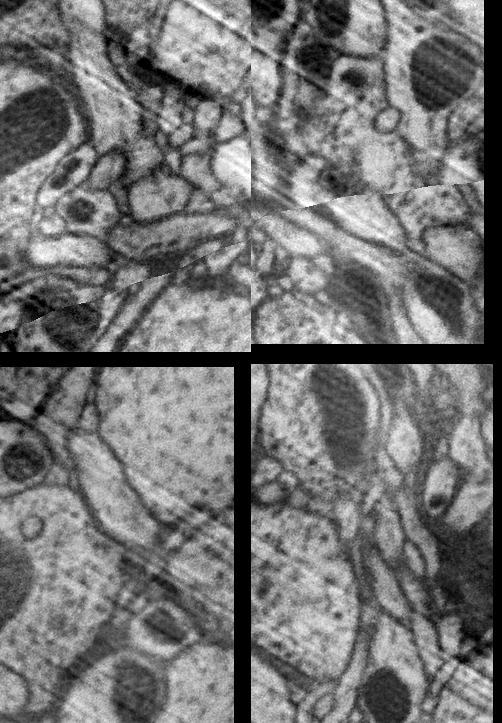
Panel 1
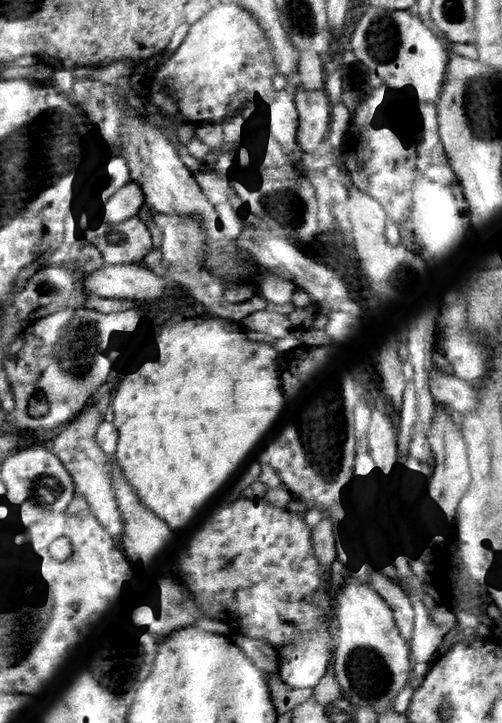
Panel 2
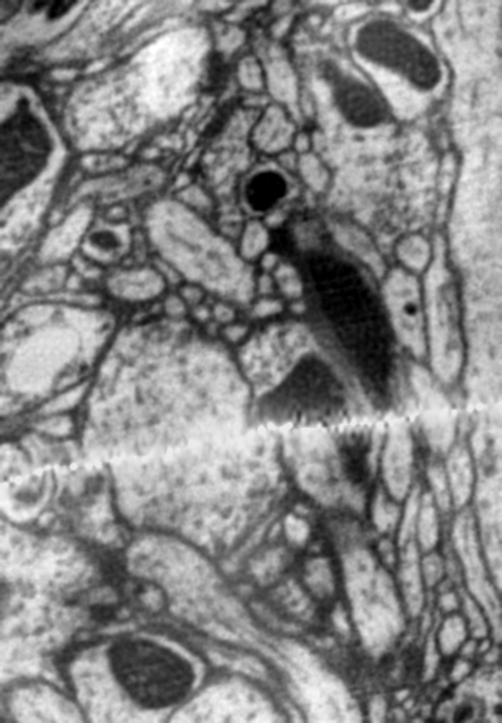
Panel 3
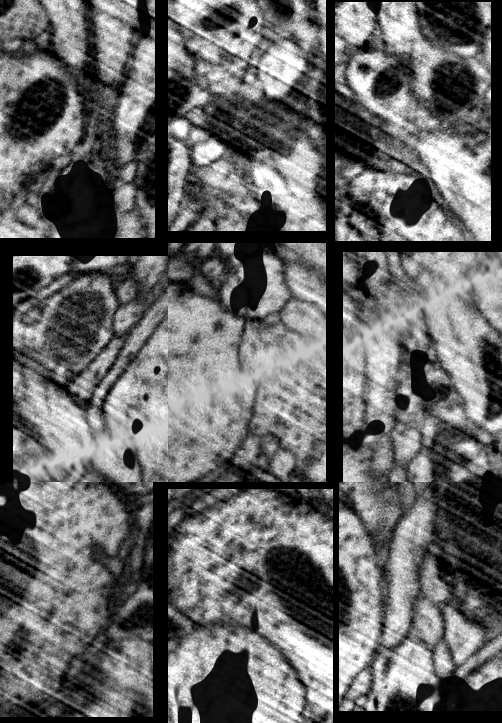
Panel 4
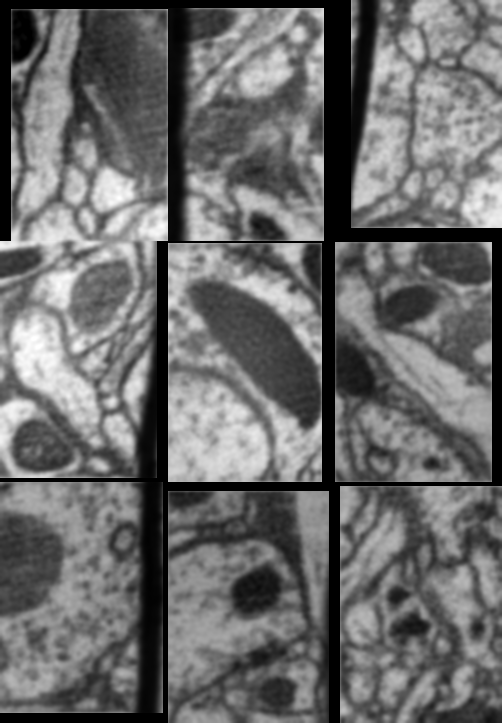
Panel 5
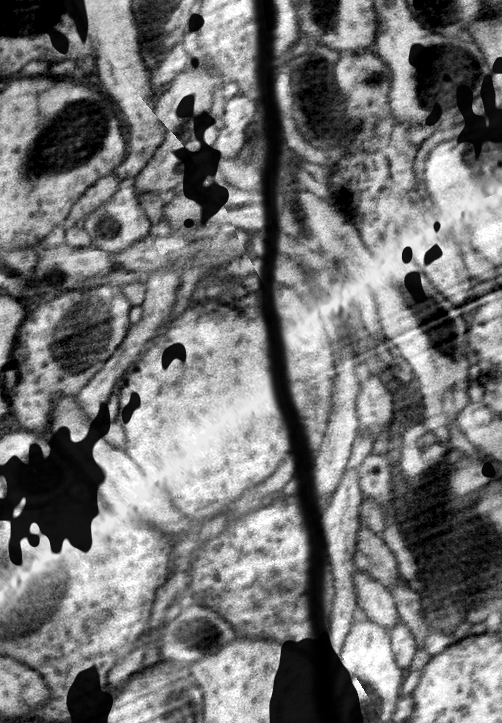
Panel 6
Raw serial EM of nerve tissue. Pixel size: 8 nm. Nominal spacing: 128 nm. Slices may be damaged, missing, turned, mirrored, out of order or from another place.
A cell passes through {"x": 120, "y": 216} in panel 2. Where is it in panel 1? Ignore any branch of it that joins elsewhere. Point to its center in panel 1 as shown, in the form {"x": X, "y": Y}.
{"x": 114, "y": 167}

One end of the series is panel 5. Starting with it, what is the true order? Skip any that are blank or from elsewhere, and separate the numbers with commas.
5, 4, 6, 1, 2, 3

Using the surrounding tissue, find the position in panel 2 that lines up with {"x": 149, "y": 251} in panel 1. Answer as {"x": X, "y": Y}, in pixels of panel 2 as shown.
{"x": 181, "y": 276}

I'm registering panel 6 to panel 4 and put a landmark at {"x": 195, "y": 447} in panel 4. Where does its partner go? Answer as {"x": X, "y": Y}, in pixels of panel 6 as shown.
{"x": 230, "y": 452}

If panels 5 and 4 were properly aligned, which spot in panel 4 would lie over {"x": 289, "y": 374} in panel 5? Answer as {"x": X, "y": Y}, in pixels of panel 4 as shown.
{"x": 324, "y": 617}

